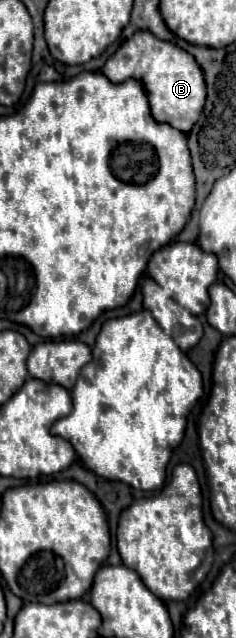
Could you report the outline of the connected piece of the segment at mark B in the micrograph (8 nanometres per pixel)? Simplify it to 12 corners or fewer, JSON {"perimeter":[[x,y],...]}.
{"perimeter":[[135,32],[101,70],[147,90],[157,122],[189,132],[205,78],[189,52]]}

